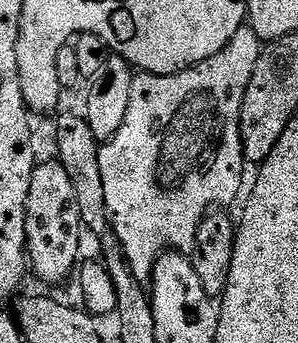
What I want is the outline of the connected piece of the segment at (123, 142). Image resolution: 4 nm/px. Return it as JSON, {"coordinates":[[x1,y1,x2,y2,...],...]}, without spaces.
{"coordinates":[[245,27,218,51,202,63,181,73,159,77,153,73,137,72,130,87,130,107,126,119,114,135,100,147,98,167,102,171,102,187,106,195,108,222,120,240,120,248,141,283,147,282,161,253,191,251,202,219,217,207,228,207,244,185,246,162,240,138,240,112,246,87,258,67,262,52,260,36]]}

